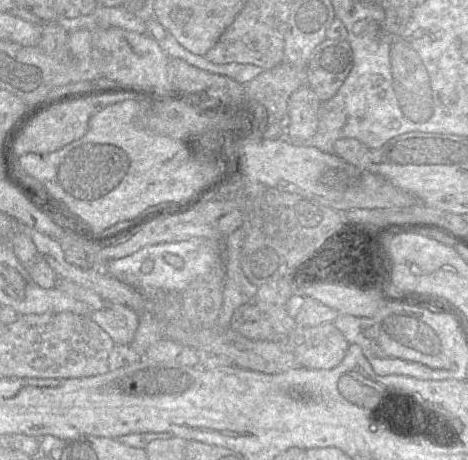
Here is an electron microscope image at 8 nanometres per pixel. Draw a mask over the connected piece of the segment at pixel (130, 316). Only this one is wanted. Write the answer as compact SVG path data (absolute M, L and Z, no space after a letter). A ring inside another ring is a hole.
M106 303L102 309L92 311L89 318L110 335L115 345L130 345L139 326L138 313L115 303Z

